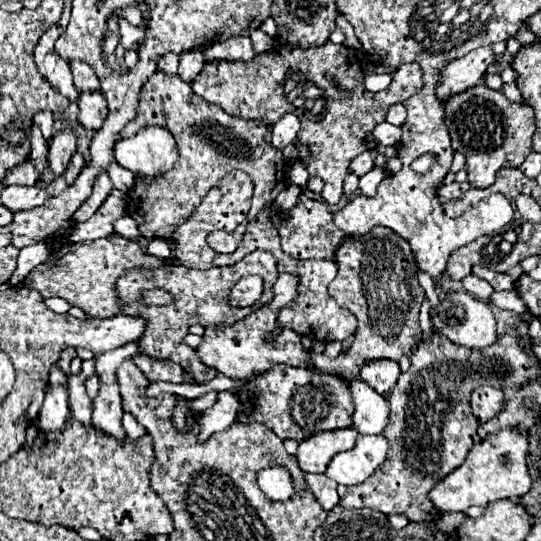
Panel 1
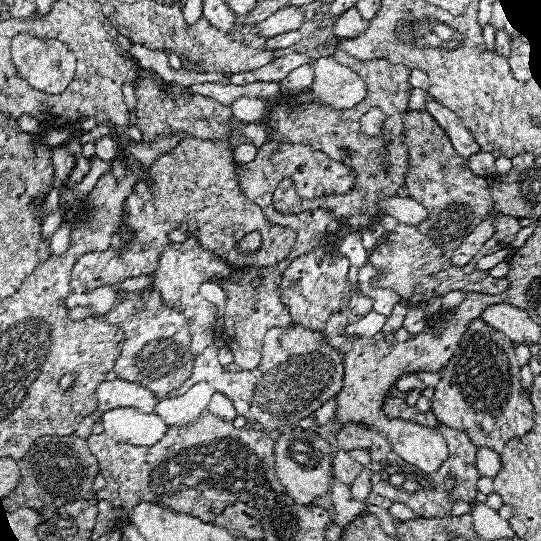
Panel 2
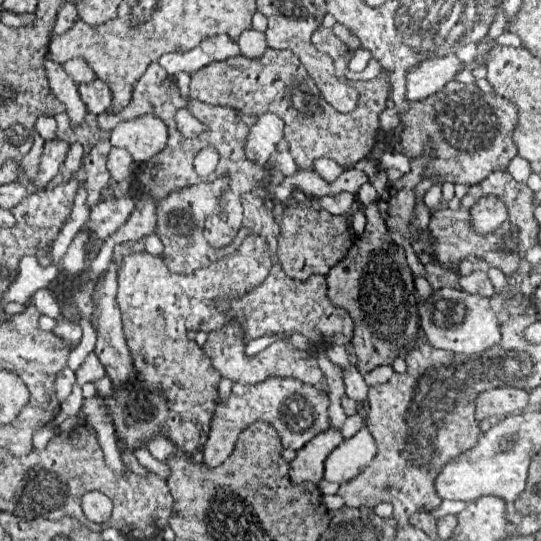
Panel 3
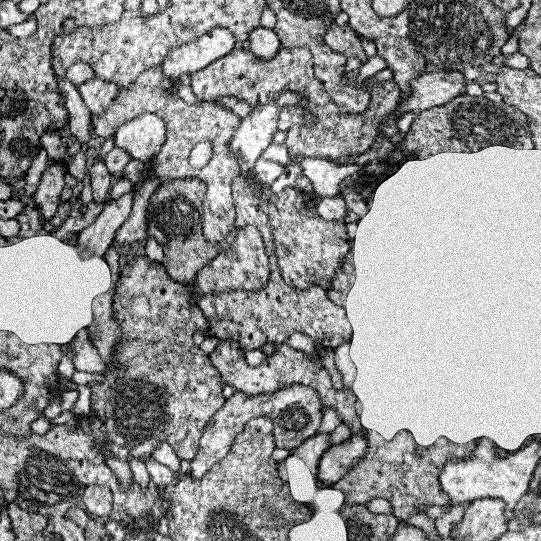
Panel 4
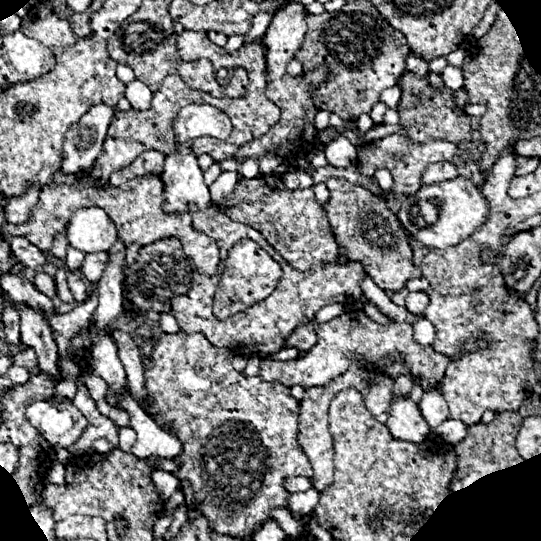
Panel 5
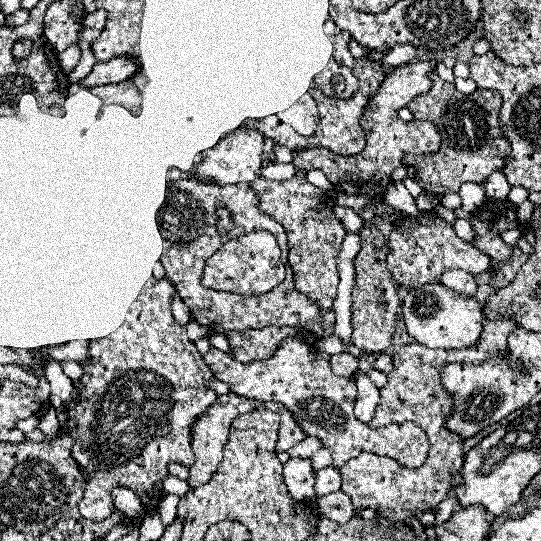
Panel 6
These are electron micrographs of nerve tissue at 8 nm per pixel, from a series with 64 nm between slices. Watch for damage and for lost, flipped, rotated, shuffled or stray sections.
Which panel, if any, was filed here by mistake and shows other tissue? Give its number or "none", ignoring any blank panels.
none

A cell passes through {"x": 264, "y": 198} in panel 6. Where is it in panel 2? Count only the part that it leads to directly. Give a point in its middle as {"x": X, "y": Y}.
{"x": 312, "y": 289}

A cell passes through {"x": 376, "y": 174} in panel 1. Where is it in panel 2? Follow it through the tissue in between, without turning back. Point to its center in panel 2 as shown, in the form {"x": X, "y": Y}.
{"x": 371, "y": 323}

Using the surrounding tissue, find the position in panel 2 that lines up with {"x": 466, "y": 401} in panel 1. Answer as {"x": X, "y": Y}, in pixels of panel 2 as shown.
{"x": 235, "y": 497}

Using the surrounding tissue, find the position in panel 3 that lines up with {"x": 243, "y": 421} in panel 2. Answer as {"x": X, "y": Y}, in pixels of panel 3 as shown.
{"x": 401, "y": 361}

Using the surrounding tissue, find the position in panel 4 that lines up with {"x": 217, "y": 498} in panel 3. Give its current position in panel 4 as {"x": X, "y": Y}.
{"x": 209, "y": 500}

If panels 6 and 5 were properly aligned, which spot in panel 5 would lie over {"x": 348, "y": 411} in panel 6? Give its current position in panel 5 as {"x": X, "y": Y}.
{"x": 413, "y": 345}

